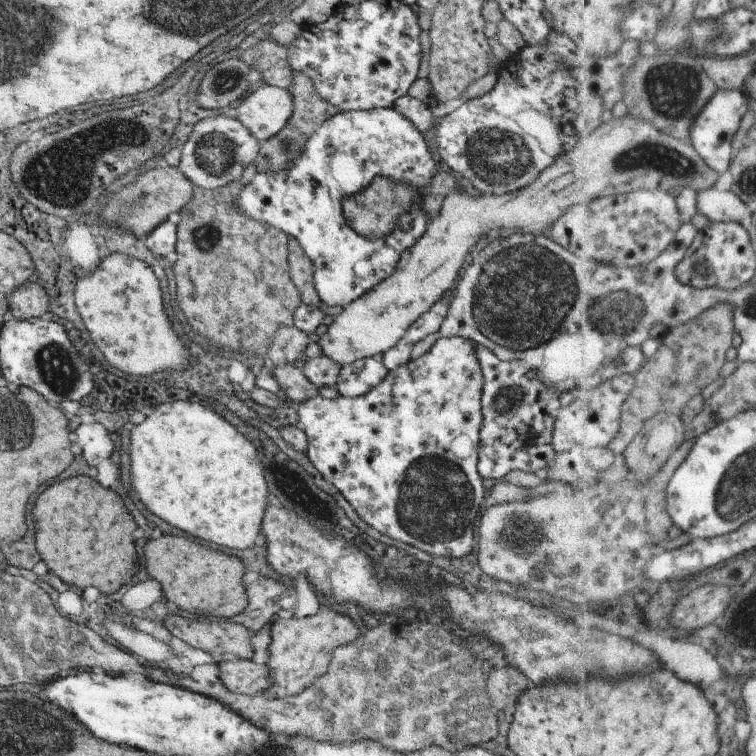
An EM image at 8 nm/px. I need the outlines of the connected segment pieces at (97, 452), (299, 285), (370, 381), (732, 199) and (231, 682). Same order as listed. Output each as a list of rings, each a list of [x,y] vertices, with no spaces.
[[[98,421],[90,424],[80,424],[75,430],[78,436],[78,448],[90,466],[100,464],[114,452],[114,442],[110,439],[108,430]]]
[[[290,237],[288,240],[287,260],[289,261],[289,276],[295,287],[299,290],[302,302],[307,305],[319,307],[322,302],[316,292],[313,274],[314,265],[308,258],[308,255],[302,250],[300,243],[296,238]]]
[[[364,357],[341,368],[334,388],[340,396],[359,397],[378,386],[389,372],[383,362]]]
[[[716,187],[698,194],[697,208],[710,221],[718,222],[736,221],[749,225],[754,214],[749,203],[744,202],[736,192]]]
[[[251,659],[222,661],[218,664],[222,685],[241,695],[259,695],[271,687],[269,668]]]

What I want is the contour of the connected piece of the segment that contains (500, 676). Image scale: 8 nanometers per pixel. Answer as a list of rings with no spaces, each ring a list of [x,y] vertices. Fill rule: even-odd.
[[[512,666],[492,669],[488,674],[489,696],[494,707],[503,711],[506,706],[516,706],[517,698],[534,684],[524,678],[524,674],[516,672]]]

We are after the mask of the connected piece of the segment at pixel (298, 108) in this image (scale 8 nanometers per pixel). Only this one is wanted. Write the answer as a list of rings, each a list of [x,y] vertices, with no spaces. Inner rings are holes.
[[[294,73],[293,86],[289,91],[292,93],[293,101],[295,102],[292,116],[278,134],[271,136],[268,140],[261,143],[259,153],[257,154],[257,161],[254,163],[254,166],[257,167],[260,173],[282,174],[287,172],[289,163],[284,163],[282,160],[286,160],[292,155],[302,152],[307,140],[316,132],[316,129],[321,124],[324,124],[325,120],[340,113],[340,110],[332,103],[324,100],[319,95],[319,92],[313,85],[312,79],[304,73]]]

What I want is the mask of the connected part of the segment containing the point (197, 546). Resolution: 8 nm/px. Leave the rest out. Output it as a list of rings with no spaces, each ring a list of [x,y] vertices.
[[[164,534],[162,538],[150,540],[144,552],[150,578],[158,580],[166,598],[176,602],[180,608],[198,616],[232,618],[247,607],[249,600],[246,598],[246,584],[242,583],[242,576],[247,571],[240,558],[210,550],[200,542],[174,534]]]

